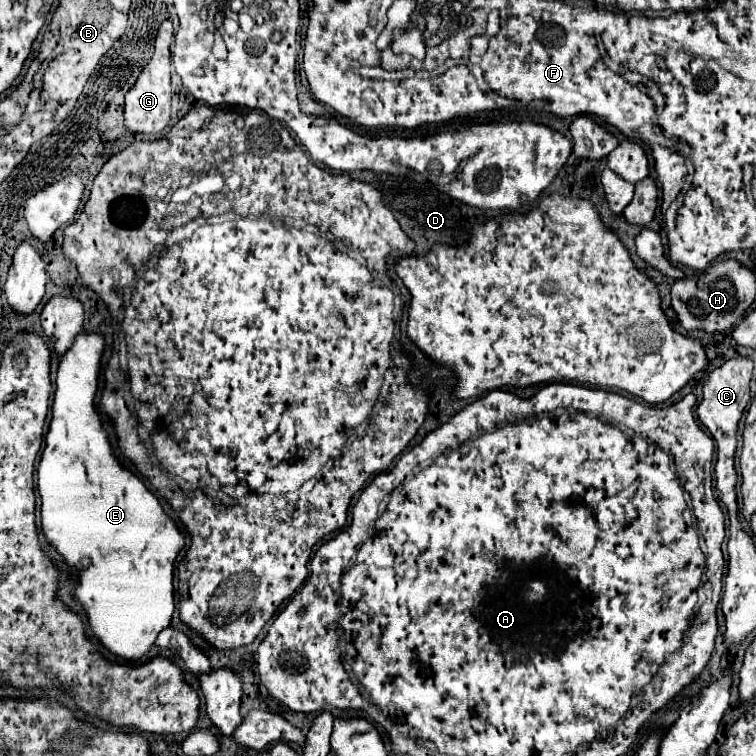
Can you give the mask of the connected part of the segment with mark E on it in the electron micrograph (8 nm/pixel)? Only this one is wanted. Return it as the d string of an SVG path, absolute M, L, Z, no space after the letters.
M81 331L79 337L75 337L75 343L71 345L71 351L67 351L59 363L59 373L57 373L57 389L55 389L55 397L53 397L53 419L45 437L45 449L39 461L39 469L37 469L37 487L39 487L39 495L41 495L41 529L43 529L43 537L45 543L51 545L57 555L61 557L61 561L75 573L77 577L77 589L75 589L75 599L77 603L83 607L87 619L89 619L89 627L93 631L93 635L97 637L97 641L107 647L109 653L113 653L115 657L121 657L125 661L141 661L155 645L157 635L169 627L173 611L175 611L175 601L173 601L173 567L175 567L175 559L179 555L179 551L185 545L183 535L179 533L175 521L165 515L165 511L161 509L161 503L157 501L157 497L145 487L145 483L133 475L129 469L125 469L123 465L119 465L107 433L103 431L101 425L101 417L95 409L95 393L97 393L97 377L99 377L99 359L103 353L103 337L95 335L95 333L85 333Z

